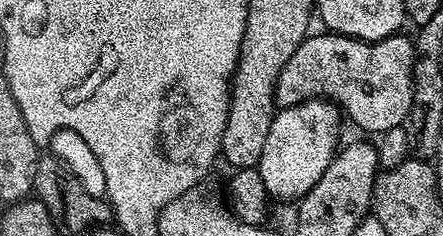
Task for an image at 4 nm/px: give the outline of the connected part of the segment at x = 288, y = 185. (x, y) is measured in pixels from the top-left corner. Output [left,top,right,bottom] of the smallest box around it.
[257,98,341,202]

